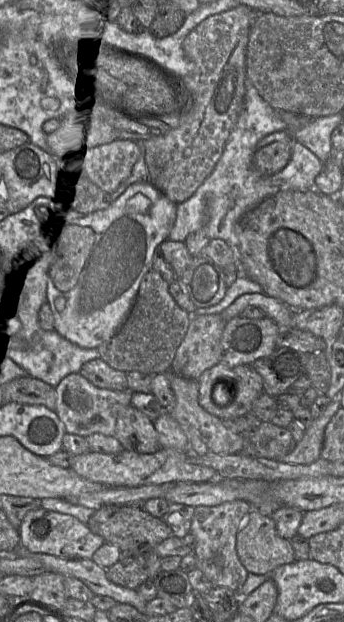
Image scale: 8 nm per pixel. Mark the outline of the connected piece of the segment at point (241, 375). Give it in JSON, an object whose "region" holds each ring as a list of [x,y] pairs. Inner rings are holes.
{"region":[[[218,363],[205,370],[196,381],[199,404],[207,412],[222,420],[249,414],[253,402],[264,393],[263,379],[251,365],[228,367]],[[220,381],[234,386],[233,400],[226,406],[218,406],[213,401],[213,388]]]}

